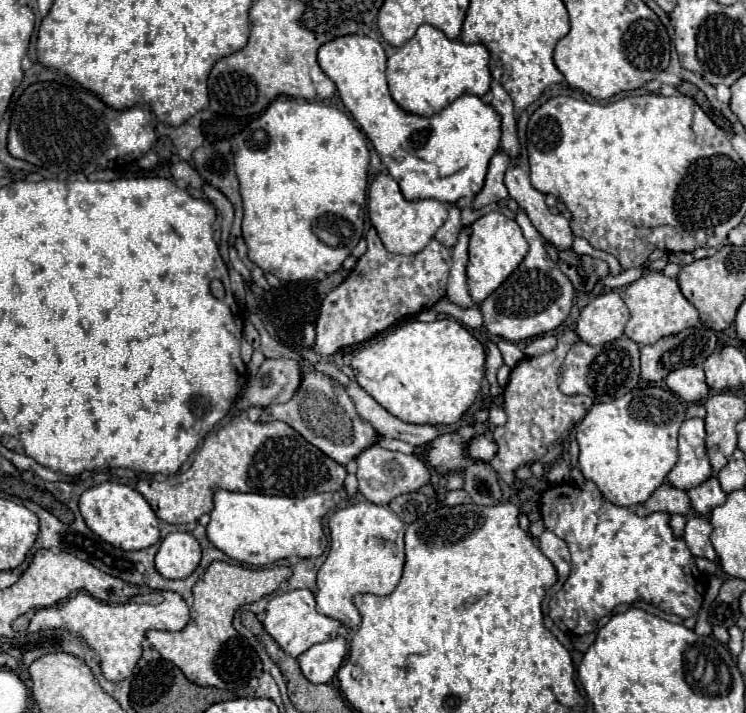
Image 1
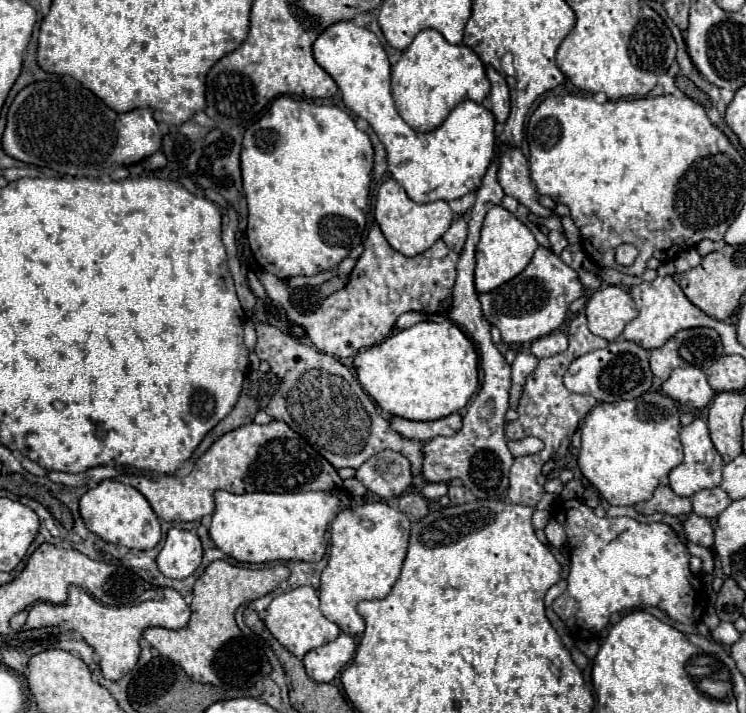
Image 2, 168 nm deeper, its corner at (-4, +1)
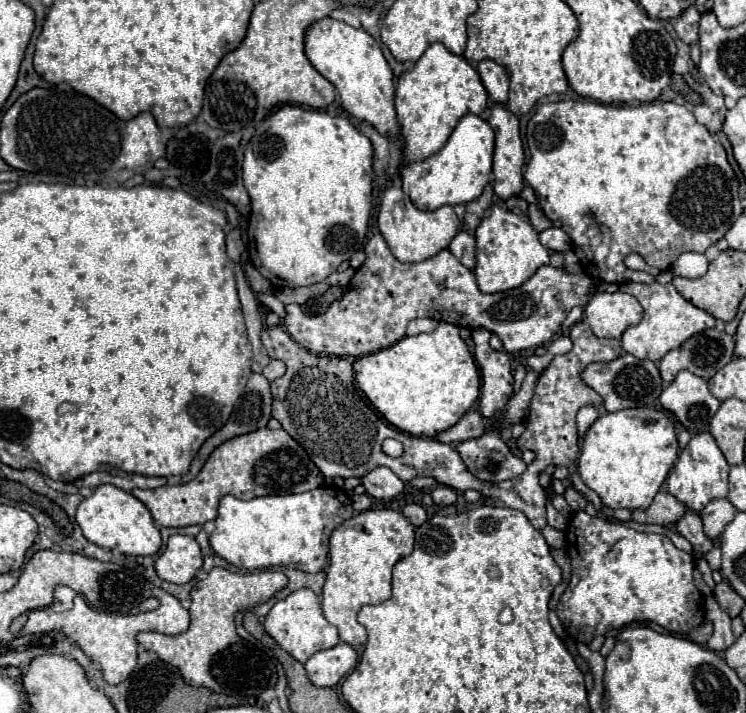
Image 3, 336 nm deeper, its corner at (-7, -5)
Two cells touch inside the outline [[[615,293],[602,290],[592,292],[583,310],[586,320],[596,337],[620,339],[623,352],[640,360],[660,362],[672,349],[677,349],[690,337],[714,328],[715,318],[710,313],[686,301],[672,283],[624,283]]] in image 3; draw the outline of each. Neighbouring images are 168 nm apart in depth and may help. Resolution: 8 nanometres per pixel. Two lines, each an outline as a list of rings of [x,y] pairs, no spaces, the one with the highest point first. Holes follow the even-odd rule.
[[[656,281],[649,284],[631,282],[620,284],[619,287],[620,291],[634,295],[643,308],[640,323],[628,327],[620,338],[623,352],[640,360],[649,360],[657,364],[666,353],[677,349],[690,337],[715,326],[714,316],[686,301],[672,283],[662,285]]]
[[[620,290],[615,293],[592,292],[583,312],[583,320],[586,320],[592,333],[607,339],[620,339],[628,327],[640,323],[643,317],[638,299]]]

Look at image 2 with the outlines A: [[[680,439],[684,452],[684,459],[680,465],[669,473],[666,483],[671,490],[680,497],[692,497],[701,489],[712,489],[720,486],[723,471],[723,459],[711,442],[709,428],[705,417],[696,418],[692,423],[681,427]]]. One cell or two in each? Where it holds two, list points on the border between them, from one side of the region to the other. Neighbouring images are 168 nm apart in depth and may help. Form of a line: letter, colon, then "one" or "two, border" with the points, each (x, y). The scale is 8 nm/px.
A: one

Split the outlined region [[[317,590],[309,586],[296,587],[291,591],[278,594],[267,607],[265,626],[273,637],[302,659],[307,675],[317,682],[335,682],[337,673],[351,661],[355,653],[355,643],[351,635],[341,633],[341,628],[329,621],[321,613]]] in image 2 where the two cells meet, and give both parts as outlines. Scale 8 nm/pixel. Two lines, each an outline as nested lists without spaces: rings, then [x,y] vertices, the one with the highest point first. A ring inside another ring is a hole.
[[[296,587],[296,589],[285,591],[274,597],[266,610],[267,615],[264,622],[267,629],[279,641],[279,644],[299,659],[302,659],[312,649],[334,641],[341,634],[341,628],[333,621],[326,619],[321,613],[317,594],[317,590],[313,587]]]
[[[341,633],[334,641],[312,649],[302,658],[307,675],[317,682],[335,682],[337,673],[351,661],[355,653],[355,643],[351,635]]]

